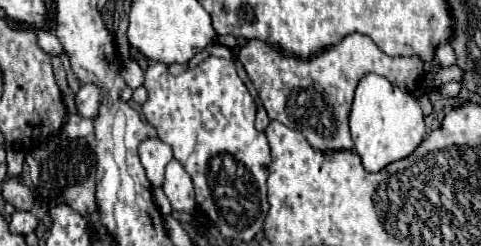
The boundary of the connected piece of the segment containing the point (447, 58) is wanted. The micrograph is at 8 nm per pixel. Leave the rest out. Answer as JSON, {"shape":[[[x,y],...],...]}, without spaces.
{"shape":[[[441,45],[441,47],[437,47],[437,61],[439,61],[443,67],[455,65],[455,51],[451,51],[451,45]]]}

